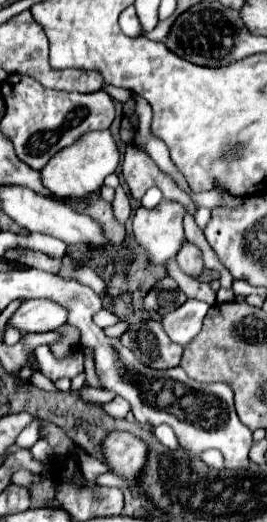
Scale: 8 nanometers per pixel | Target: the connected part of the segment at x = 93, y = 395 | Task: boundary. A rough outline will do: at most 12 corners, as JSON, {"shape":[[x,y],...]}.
{"shape":[[85,384],[77,391],[89,402],[108,403],[116,393]]}

